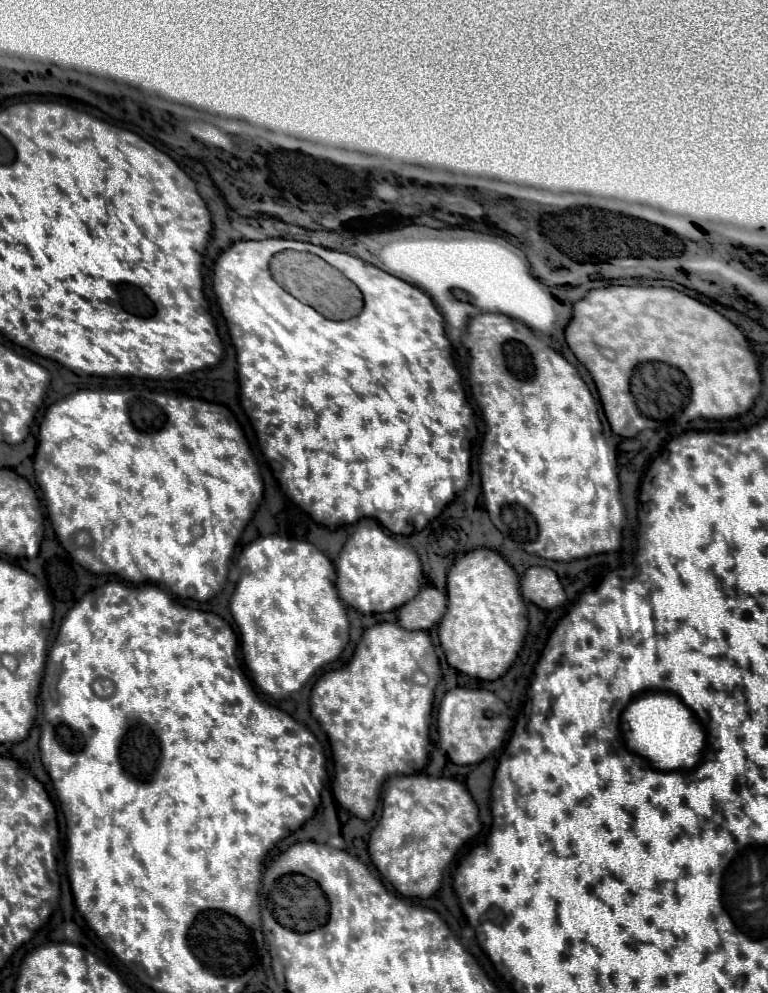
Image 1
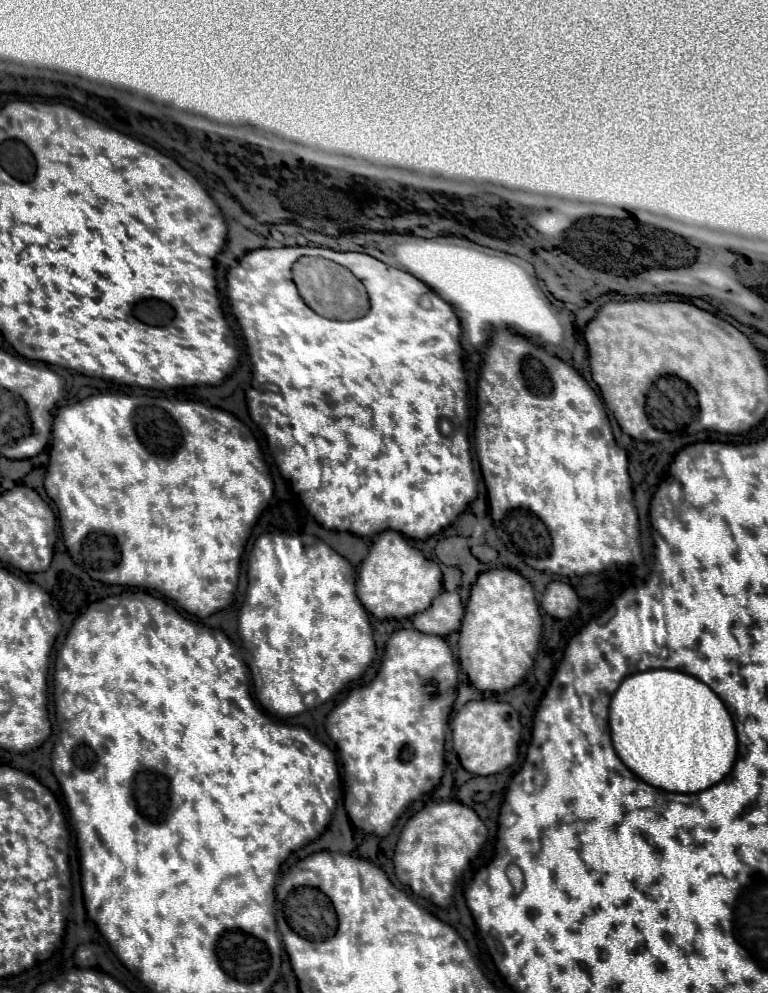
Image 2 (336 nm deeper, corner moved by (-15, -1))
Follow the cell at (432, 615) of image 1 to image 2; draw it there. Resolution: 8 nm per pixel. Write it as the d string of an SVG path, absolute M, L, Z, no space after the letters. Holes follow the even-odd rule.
M442 592L428 610L416 614L412 618L414 628L424 634L436 634L436 636L448 636L450 632L456 632L460 628L464 616L462 600L456 592Z

